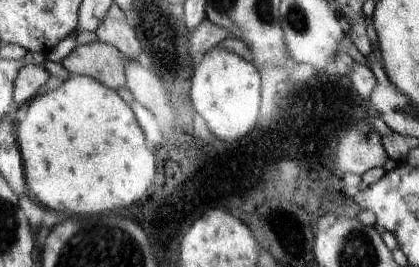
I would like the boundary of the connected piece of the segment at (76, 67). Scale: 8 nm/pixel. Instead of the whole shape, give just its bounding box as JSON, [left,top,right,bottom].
[60,40,127,91]

